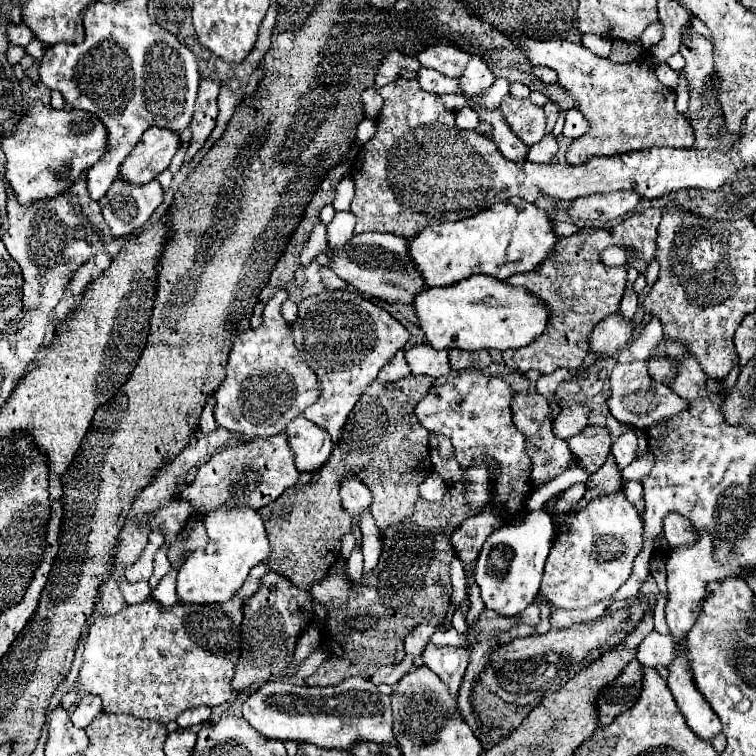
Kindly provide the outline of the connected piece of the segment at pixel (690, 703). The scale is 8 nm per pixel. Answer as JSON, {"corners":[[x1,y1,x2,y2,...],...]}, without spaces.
{"corners":[[679,656,669,670,669,690,683,712,687,726,703,740,713,740,721,732,721,720,707,706,707,700,691,686,691,674,687,674,687,658]]}

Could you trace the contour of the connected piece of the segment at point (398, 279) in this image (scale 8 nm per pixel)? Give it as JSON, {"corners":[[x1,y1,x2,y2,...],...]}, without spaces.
{"corners":[[363,232,353,236,353,240,341,250,327,250,329,268,353,286,357,292,383,300,383,302,401,302,411,304,415,292,423,290,423,282,419,282,419,272,411,266,411,256,407,254,407,240,393,234,379,232]]}

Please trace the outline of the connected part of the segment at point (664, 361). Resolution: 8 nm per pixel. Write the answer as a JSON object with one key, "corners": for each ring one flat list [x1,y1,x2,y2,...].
{"corners":[[657,356,657,358,647,360,647,372,649,372,649,376,655,382,661,382,661,384,669,384,675,378,677,366,679,364,675,364,675,360,671,360,667,356]]}

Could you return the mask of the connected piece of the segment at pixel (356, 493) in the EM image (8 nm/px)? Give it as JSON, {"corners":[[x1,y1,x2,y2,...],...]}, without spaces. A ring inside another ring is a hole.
{"corners":[[347,478,347,480,343,480,343,486,341,486,341,500,343,500,343,508,355,520,357,530,359,530,361,512,369,512,371,502,373,502,369,488,363,486,359,482,359,478]]}

